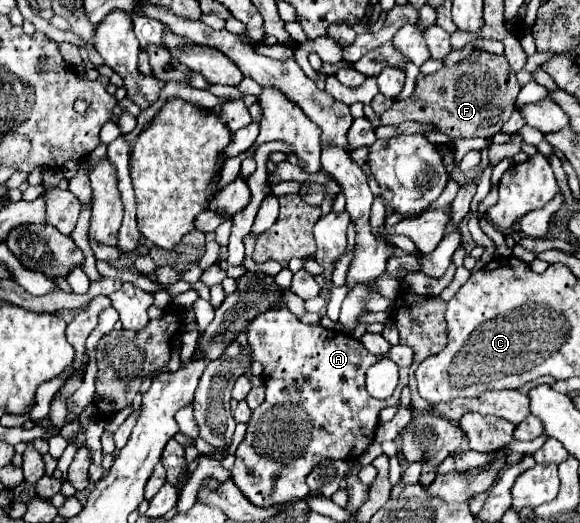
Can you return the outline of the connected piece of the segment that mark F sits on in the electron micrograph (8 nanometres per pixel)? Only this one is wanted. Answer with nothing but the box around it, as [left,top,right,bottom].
[380,51,520,139]

